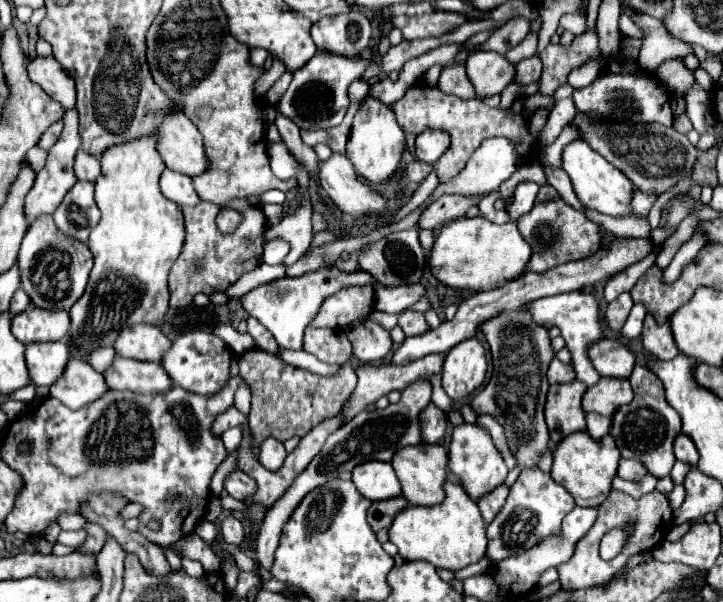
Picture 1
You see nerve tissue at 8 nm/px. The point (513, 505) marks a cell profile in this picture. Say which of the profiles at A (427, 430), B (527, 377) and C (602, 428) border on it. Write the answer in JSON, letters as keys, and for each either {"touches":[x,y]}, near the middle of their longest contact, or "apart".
{"A":"apart","B":{"touches":[529,467]},"C":"apart"}

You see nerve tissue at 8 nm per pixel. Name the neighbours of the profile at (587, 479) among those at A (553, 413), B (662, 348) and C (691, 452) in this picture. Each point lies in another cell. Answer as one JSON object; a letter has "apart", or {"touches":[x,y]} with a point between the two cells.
{"A":{"touches":[568,435]},"B":"apart","C":"apart"}

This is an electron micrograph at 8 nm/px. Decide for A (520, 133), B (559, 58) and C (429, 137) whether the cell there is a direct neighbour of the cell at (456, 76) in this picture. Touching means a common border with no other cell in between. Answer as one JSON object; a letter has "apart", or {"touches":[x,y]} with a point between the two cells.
{"A":{"touches":[454,94]},"B":"apart","C":"apart"}

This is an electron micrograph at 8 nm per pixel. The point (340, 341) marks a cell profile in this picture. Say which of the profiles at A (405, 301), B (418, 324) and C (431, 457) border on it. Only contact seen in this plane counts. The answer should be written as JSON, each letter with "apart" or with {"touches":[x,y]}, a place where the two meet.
{"A":"apart","B":"apart","C":"apart"}

